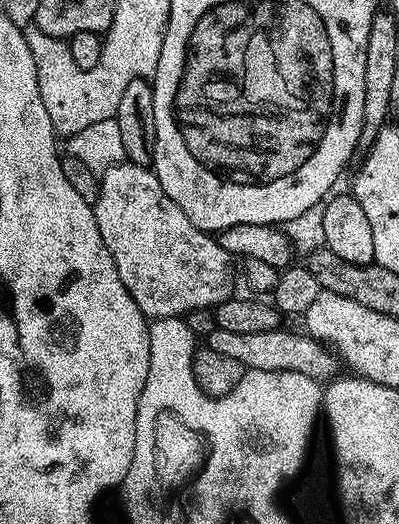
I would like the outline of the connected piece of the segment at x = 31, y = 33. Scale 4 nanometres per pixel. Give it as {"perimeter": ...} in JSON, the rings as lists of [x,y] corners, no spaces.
{"perimeter":[[[34,25],[23,28],[23,33],[26,45],[30,45],[30,53],[34,53],[42,105],[46,105],[46,113],[50,113],[50,121],[57,136],[67,137],[79,133],[80,130],[86,129],[86,125],[95,125],[98,121],[106,121],[115,116],[119,94],[96,95],[96,90],[100,87],[99,81],[96,80],[97,72],[80,71],[78,65],[74,65],[74,57],[70,57],[70,49],[65,40],[50,37]]]}

